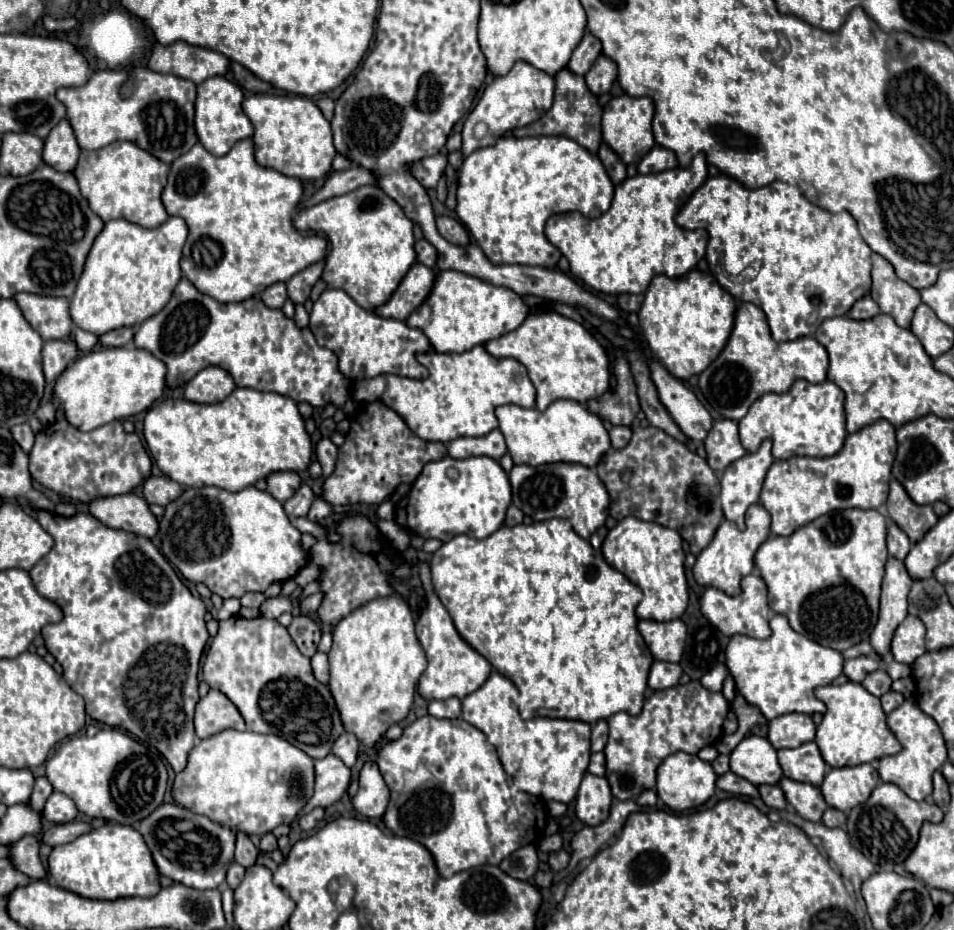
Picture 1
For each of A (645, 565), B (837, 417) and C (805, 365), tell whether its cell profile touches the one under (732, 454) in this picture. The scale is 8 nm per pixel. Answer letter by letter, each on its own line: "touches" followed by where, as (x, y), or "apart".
A: apart
B: touches (739, 437)
C: touches (729, 418)

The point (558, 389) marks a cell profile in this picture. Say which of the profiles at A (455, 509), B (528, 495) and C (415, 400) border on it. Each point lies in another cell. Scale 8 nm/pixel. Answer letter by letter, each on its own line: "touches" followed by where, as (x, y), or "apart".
A: apart
B: apart
C: touches (519, 362)

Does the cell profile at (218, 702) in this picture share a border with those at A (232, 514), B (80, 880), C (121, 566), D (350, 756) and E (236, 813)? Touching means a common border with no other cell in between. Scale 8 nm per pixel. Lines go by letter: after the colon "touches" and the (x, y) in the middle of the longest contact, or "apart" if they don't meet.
A: apart
B: apart
C: touches (193, 719)
D: apart
E: touches (221, 731)

